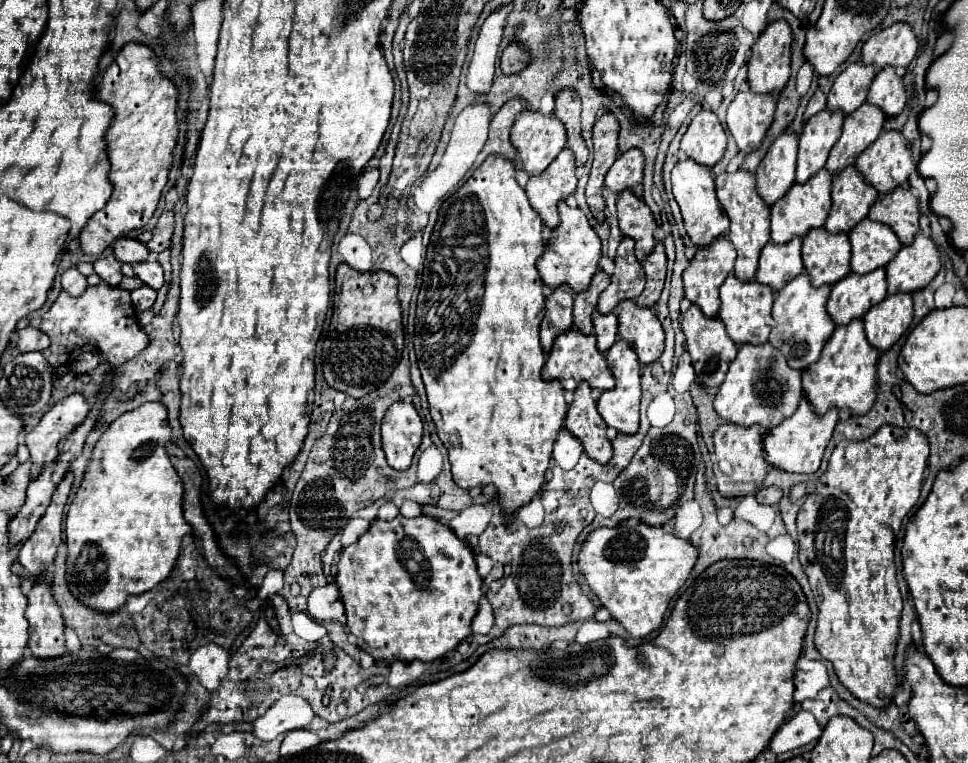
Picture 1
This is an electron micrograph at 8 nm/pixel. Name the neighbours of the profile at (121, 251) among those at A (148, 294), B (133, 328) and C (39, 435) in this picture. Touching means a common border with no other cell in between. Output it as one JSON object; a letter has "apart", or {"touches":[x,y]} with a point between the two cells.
{"A":"apart","B":"apart","C":"apart"}

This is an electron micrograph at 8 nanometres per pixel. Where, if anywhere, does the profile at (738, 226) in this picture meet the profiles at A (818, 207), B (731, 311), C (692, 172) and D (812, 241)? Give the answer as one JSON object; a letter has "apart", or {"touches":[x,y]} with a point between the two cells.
{"A":{"touches":[770,223]},"B":{"touches":[741,279]},"C":{"touches":[722,210]},"D":"apart"}

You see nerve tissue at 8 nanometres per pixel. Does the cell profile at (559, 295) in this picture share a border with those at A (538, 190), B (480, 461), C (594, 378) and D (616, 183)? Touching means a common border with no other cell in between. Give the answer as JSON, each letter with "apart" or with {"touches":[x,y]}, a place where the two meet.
{"A":"apart","B":{"touches":[539,326]},"C":{"touches":[555,338]},"D":"apart"}

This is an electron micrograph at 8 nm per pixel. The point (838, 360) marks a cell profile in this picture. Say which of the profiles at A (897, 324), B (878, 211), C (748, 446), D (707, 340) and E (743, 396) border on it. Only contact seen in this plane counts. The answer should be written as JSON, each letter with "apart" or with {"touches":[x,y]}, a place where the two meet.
{"A":{"touches":[867,337]},"B":"apart","C":"apart","D":"apart","E":{"touches":[801,383]}}

